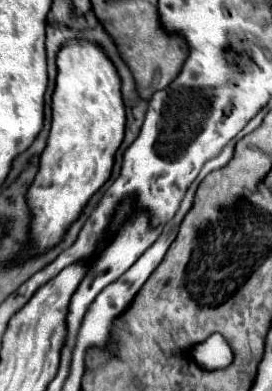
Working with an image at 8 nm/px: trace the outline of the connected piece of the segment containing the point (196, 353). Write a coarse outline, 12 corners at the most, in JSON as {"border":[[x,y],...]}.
{"border":[[221,335],[195,345],[191,355],[205,369],[233,363],[233,349]]}

